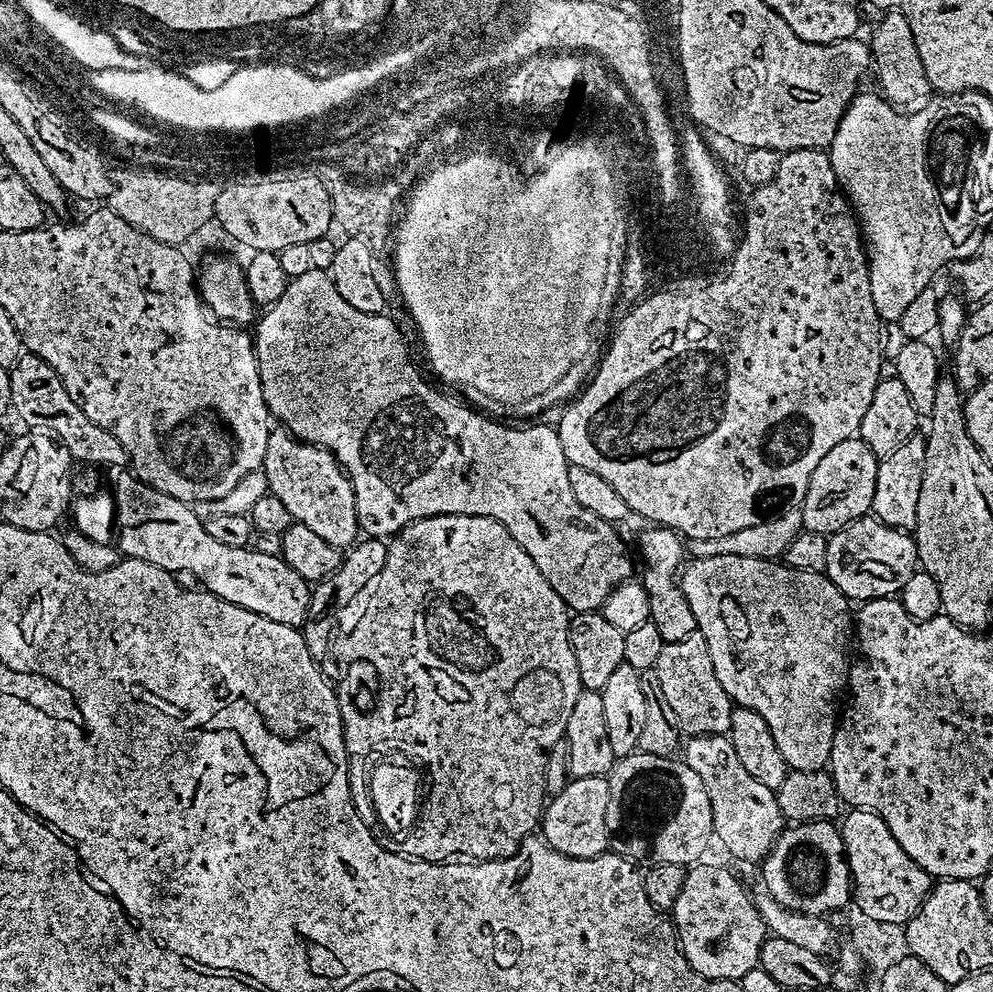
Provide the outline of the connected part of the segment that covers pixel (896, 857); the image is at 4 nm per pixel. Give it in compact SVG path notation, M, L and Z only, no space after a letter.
M866 808L849 811L838 831L844 843L848 863L850 896L865 921L903 926L920 909L920 903L930 891L930 877L898 846L894 834L876 812Z

